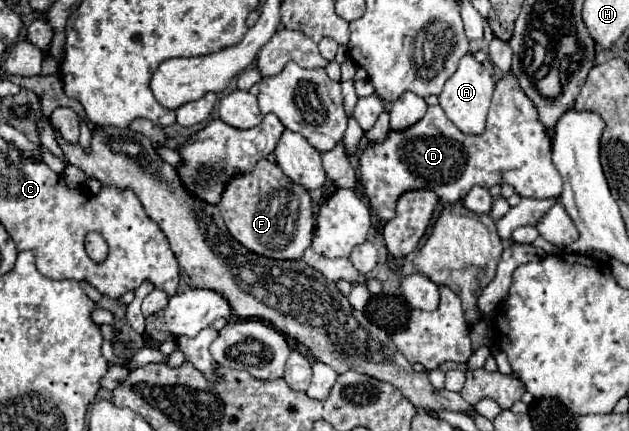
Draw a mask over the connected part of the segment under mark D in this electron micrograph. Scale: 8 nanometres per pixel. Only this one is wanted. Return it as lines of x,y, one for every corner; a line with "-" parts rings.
506,73
494,89
482,135
462,133
442,111
440,105
428,107
426,115
410,129
388,131
382,143
368,143
360,155
360,183
370,205
382,223
396,213
396,203
410,189
434,191
442,203
464,199
474,187
512,185
520,197
548,199
560,197
562,177
550,157
552,141
548,129
538,121
538,109
522,93
514,73

